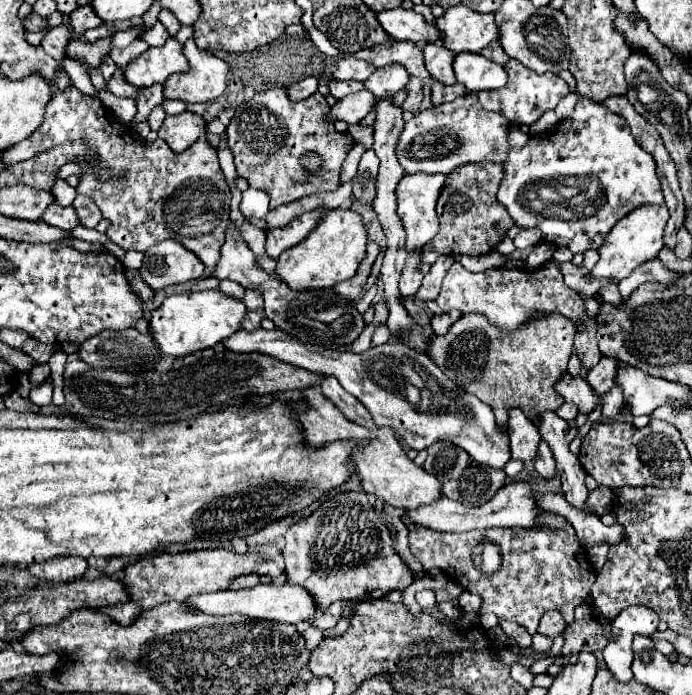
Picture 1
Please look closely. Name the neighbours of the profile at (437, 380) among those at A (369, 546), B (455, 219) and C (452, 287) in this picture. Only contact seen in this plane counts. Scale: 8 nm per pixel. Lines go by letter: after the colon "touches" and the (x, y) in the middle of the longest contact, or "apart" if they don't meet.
A: apart
B: apart
C: apart

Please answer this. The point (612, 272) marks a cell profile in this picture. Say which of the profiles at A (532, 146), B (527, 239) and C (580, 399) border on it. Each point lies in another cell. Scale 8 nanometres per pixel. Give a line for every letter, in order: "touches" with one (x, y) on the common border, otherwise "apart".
A: touches (624, 216)
B: apart
C: apart

